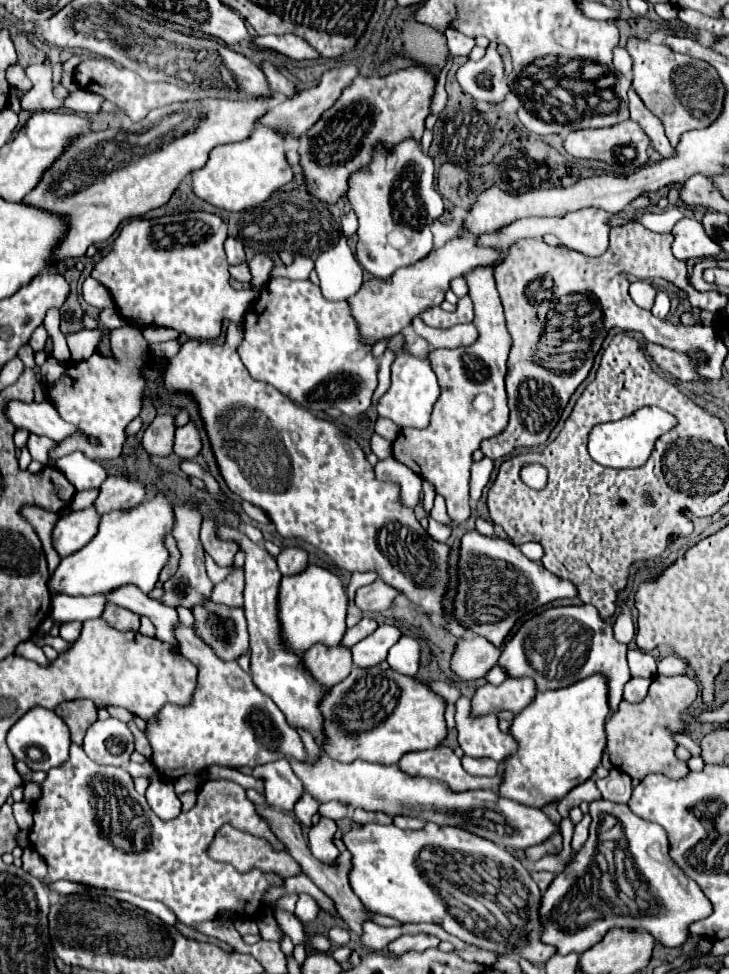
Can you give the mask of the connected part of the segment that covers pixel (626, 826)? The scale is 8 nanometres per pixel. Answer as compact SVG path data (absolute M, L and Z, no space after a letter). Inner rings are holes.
M608 800L592 802L590 816L590 838L576 854L576 858L554 878L550 888L544 892L540 908L540 918L544 922L544 942L556 946L560 954L570 954L572 950L582 954L600 942L608 930L624 928L644 930L662 946L680 948L690 936L690 924L712 914L712 902L706 898L700 886L696 886L696 882L692 882L692 878L688 878L670 858L666 830L636 816L628 804L616 804Z

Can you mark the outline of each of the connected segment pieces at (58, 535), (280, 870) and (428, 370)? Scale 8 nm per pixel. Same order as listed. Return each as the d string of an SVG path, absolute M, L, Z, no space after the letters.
M92 508L60 516L52 530L52 546L58 552L58 556L64 558L84 548L94 538L98 522L100 516Z
M224 824L216 836L214 836L214 842L210 844L208 848L208 856L212 860L220 860L220 862L228 862L232 864L238 872L250 872L254 868L262 870L262 872L274 872L276 876L280 876L282 880L290 878L290 876L298 876L302 874L302 868L300 864L288 854L288 850L276 850L266 838L262 836L254 836L254 834L248 834L248 832L240 832L236 828L232 828L230 824Z
M406 350L398 352L394 364L392 364L392 386L388 392L378 400L378 414L384 418L390 418L400 428L412 426L412 428L426 428L430 424L430 412L440 394L436 374L428 360L418 360L410 356Z

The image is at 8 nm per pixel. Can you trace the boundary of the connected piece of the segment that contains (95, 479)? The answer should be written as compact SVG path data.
M72 452L64 458L58 458L56 468L64 472L64 476L74 484L78 492L98 488L100 482L104 482L104 478L108 476L100 462L88 458L84 452Z

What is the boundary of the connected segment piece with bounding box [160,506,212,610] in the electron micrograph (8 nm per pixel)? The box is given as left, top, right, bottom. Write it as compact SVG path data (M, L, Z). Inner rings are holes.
M186 506L174 508L172 536L176 538L176 544L178 544L178 550L182 556L180 556L180 564L178 564L176 574L164 582L164 594L160 598L160 602L170 606L170 608L184 606L184 608L192 610L194 606L206 606L208 598L212 596L212 582L206 576L204 550L202 550L200 540L198 540L200 524L202 524L202 516L200 516L200 512L196 512L196 508L186 508Z

